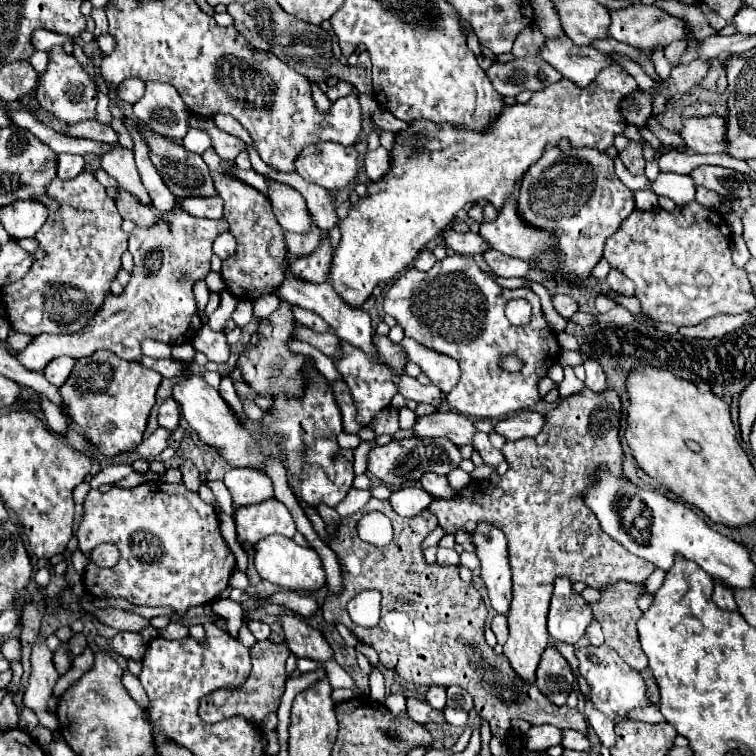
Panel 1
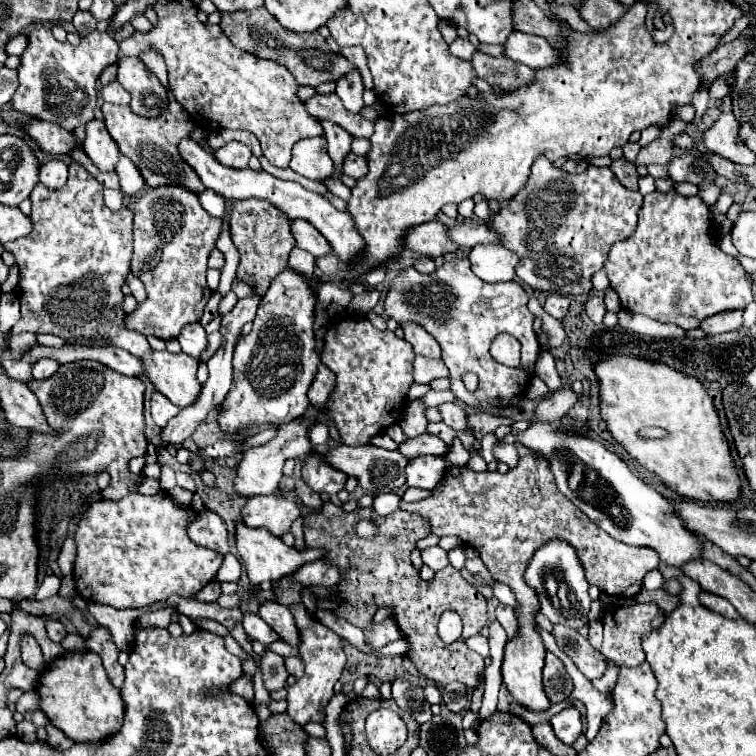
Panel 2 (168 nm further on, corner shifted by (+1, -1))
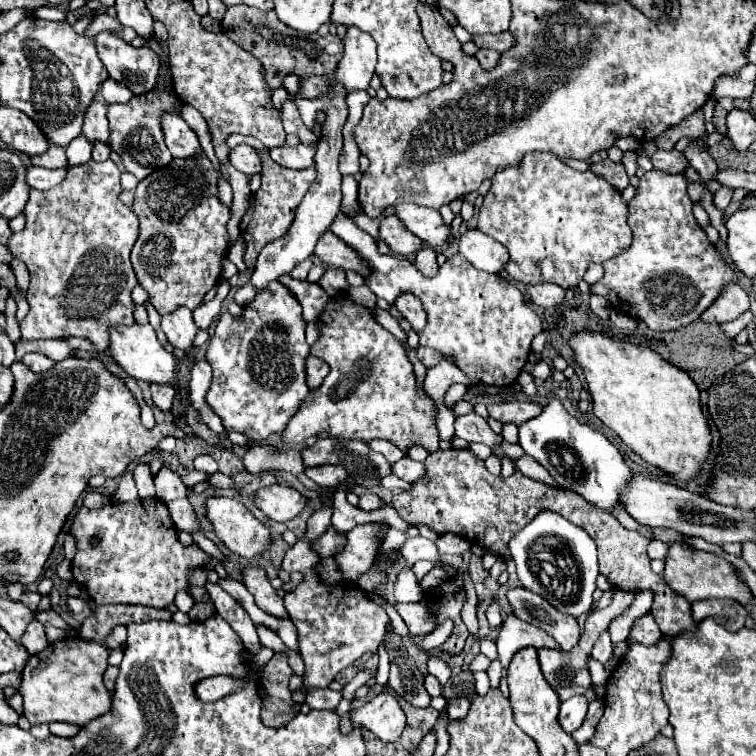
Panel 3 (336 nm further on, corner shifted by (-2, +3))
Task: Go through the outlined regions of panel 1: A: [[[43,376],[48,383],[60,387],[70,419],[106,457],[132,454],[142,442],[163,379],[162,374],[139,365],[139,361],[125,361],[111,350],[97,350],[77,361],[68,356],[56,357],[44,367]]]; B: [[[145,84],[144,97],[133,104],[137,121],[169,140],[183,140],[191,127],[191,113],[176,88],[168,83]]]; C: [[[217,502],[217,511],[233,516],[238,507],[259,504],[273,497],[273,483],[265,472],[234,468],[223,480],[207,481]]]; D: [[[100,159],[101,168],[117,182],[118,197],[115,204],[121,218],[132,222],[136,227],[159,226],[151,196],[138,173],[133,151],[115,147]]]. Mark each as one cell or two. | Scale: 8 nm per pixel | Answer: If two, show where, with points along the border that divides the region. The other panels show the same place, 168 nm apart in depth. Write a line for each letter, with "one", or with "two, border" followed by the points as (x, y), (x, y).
A: two, border (77, 361), (67, 378), (59, 386)
B: one
C: two, border (223, 480), (223, 484), (231, 496), (236, 509)
D: two, border (118, 188), (121, 187), (127, 190), (139, 201), (151, 206)

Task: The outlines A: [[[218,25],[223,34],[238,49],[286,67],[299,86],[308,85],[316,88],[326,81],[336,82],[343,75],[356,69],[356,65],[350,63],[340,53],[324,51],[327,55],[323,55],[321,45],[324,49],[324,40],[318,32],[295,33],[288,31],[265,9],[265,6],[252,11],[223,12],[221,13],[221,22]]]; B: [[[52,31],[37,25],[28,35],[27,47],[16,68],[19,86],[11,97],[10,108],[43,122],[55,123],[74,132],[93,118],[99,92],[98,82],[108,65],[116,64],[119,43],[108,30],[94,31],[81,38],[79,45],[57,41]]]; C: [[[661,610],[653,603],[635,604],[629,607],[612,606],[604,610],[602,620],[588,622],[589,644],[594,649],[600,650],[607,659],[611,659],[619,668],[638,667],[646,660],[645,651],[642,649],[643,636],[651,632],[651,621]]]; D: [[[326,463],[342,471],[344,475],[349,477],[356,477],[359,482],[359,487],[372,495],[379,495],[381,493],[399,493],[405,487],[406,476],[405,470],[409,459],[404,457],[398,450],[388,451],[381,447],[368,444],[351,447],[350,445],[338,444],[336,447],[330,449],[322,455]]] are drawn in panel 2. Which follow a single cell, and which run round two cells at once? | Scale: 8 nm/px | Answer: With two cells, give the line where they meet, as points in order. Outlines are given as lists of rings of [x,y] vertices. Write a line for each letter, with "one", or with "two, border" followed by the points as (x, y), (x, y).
A: one
B: one
C: two, border (602, 620), (603, 637), (600, 650)
D: one

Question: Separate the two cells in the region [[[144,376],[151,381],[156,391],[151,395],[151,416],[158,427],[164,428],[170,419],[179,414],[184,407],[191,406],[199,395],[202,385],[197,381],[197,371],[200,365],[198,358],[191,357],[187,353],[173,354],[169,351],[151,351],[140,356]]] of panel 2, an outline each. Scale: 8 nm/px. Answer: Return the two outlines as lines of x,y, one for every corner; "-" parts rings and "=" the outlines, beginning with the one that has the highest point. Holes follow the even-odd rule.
152,350
140,356
140,361
144,376
175,406
183,409
197,399
202,388
196,376
200,365
198,358
183,352
173,354
=
157,391
151,395
150,405
153,421
160,428
166,427
167,422
181,411
181,408
175,406
165,395

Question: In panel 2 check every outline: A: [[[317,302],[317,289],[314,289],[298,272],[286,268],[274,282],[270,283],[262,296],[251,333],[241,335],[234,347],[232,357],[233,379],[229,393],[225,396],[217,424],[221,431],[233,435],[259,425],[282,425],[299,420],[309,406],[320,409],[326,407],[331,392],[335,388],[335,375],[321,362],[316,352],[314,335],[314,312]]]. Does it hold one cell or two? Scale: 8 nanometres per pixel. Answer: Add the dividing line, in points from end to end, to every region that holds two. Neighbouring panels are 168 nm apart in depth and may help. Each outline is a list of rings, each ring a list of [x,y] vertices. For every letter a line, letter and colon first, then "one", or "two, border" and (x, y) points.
A: two, border (320, 361), (306, 393), (310, 405)

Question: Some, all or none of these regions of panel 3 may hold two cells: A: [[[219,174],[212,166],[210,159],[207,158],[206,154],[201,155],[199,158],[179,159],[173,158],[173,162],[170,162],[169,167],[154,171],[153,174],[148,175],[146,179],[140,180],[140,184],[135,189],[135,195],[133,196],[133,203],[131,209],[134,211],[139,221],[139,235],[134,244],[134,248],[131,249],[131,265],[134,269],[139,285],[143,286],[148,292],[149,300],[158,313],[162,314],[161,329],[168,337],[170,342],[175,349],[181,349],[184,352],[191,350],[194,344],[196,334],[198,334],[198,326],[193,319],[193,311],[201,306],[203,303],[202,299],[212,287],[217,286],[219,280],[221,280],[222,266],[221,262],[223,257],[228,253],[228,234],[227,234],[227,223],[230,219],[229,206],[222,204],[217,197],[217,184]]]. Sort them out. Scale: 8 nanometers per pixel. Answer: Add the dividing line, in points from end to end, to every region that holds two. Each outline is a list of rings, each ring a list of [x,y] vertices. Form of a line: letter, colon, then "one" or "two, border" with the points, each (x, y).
A: two, border (192, 311), (187, 307), (179, 307), (162, 315)

